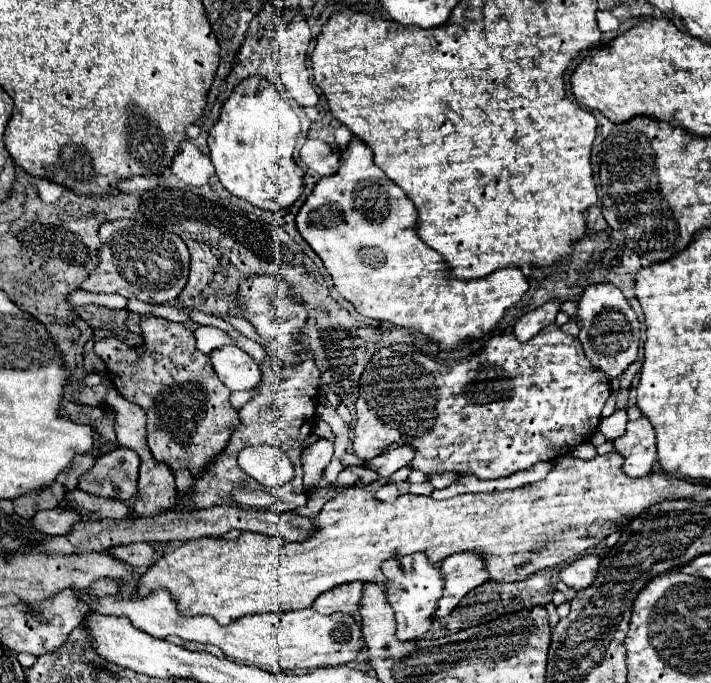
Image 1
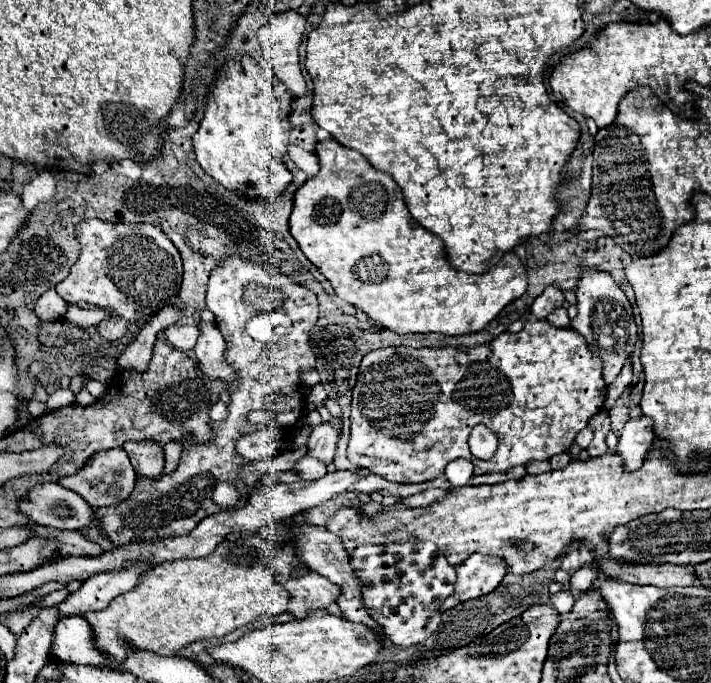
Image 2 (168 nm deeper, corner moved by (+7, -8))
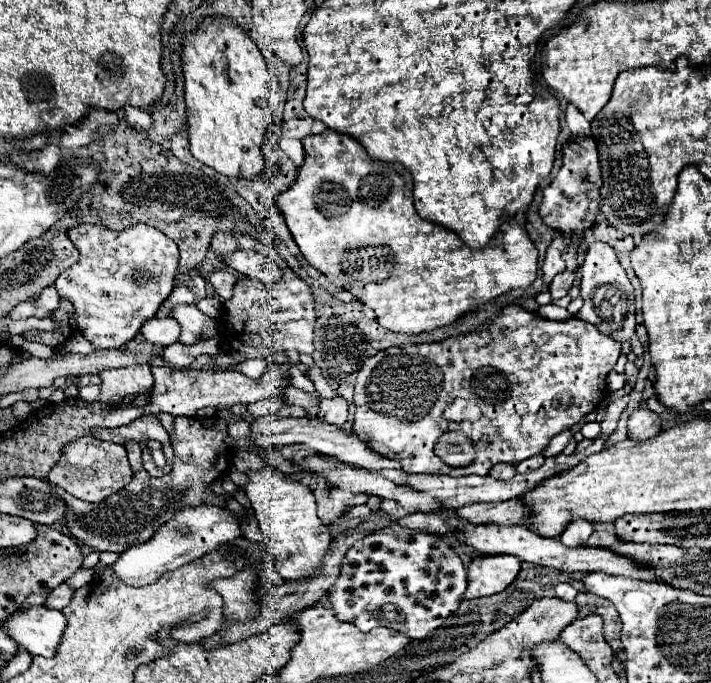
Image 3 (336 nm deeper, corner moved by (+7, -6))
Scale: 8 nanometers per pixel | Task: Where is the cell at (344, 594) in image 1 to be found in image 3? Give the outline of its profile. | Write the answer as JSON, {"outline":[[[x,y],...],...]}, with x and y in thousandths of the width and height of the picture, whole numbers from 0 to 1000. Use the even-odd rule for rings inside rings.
{"outline":[[[371,682],[360,691],[346,691],[349,706],[343,712],[346,726],[354,735],[357,755],[371,776],[374,796],[383,808],[391,840],[399,849],[433,849],[450,829],[453,814],[464,802],[464,776],[444,755],[442,723],[433,712],[405,703],[388,682]]]}

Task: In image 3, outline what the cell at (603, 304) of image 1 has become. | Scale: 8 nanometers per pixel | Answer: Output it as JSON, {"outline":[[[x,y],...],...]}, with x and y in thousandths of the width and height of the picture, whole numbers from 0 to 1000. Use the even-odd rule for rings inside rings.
{"outline":[[[835,354],[819,387],[816,430],[821,448],[813,457],[813,466],[835,474],[847,489],[861,492],[869,501],[878,501],[892,492],[892,419],[886,416],[880,395],[872,389],[864,363],[852,354]]]}

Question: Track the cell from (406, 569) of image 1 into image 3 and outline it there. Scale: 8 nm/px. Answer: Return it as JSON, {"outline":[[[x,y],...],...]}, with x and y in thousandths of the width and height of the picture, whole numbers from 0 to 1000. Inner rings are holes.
{"outline":[[[526,779],[498,794],[478,826],[478,843],[461,864],[461,881],[475,908],[504,917],[509,925],[529,917],[554,919],[577,934],[599,934],[608,922],[619,919],[624,908],[644,896],[644,887],[655,867],[655,832],[636,799],[616,782],[579,779],[551,782]]]}

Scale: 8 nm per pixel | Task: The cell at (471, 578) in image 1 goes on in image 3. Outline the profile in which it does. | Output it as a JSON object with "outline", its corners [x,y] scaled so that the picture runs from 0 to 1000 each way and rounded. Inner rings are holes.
{"outline":[[[672,814],[658,829],[658,864],[653,876],[678,876],[712,864],[729,843],[734,820],[723,814]]]}

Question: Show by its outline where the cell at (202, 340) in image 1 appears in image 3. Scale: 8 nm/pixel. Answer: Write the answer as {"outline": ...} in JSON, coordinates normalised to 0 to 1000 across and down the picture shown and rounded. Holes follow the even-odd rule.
{"outline":[[[211,466],[211,471],[200,474],[197,489],[208,501],[222,501],[228,507],[239,507],[253,498],[253,477],[245,466]]]}

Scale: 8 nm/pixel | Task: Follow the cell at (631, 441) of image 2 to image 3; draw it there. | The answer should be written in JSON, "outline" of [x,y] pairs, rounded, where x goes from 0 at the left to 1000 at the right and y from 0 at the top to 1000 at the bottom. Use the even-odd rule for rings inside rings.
{"outline":[[[897,597],[883,612],[883,638],[892,644],[909,644],[928,633],[928,609],[911,597]]]}

